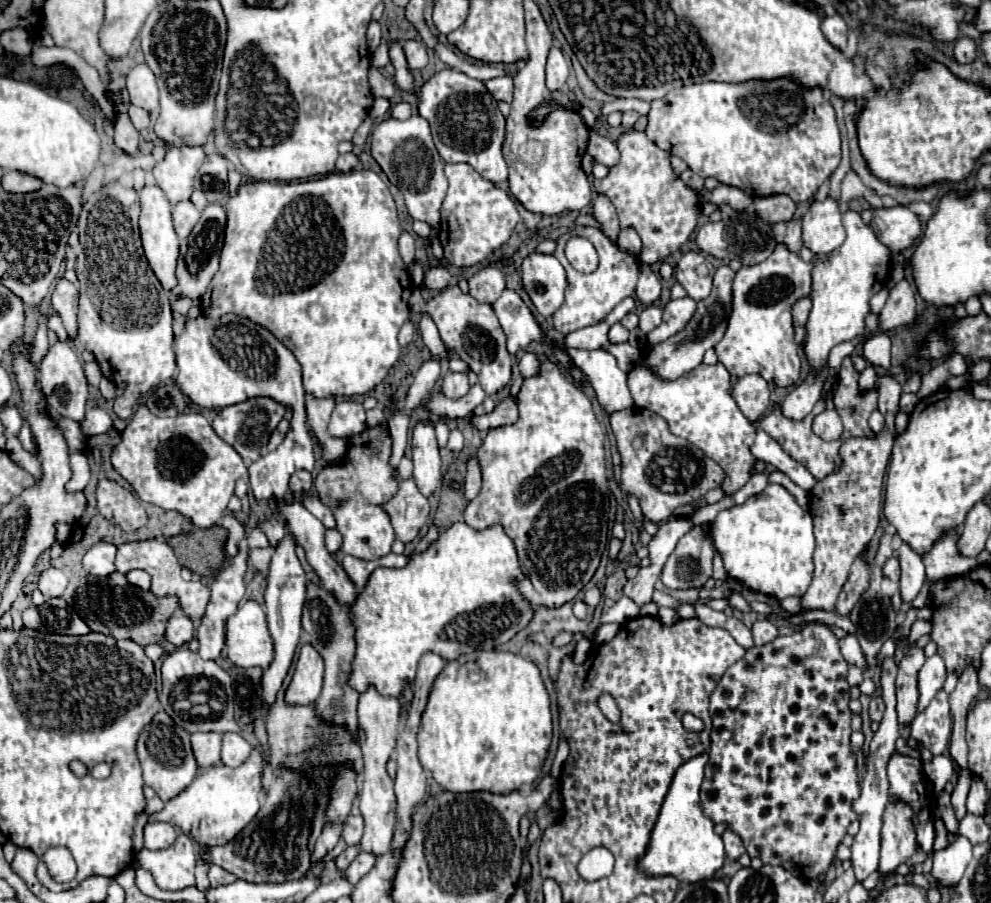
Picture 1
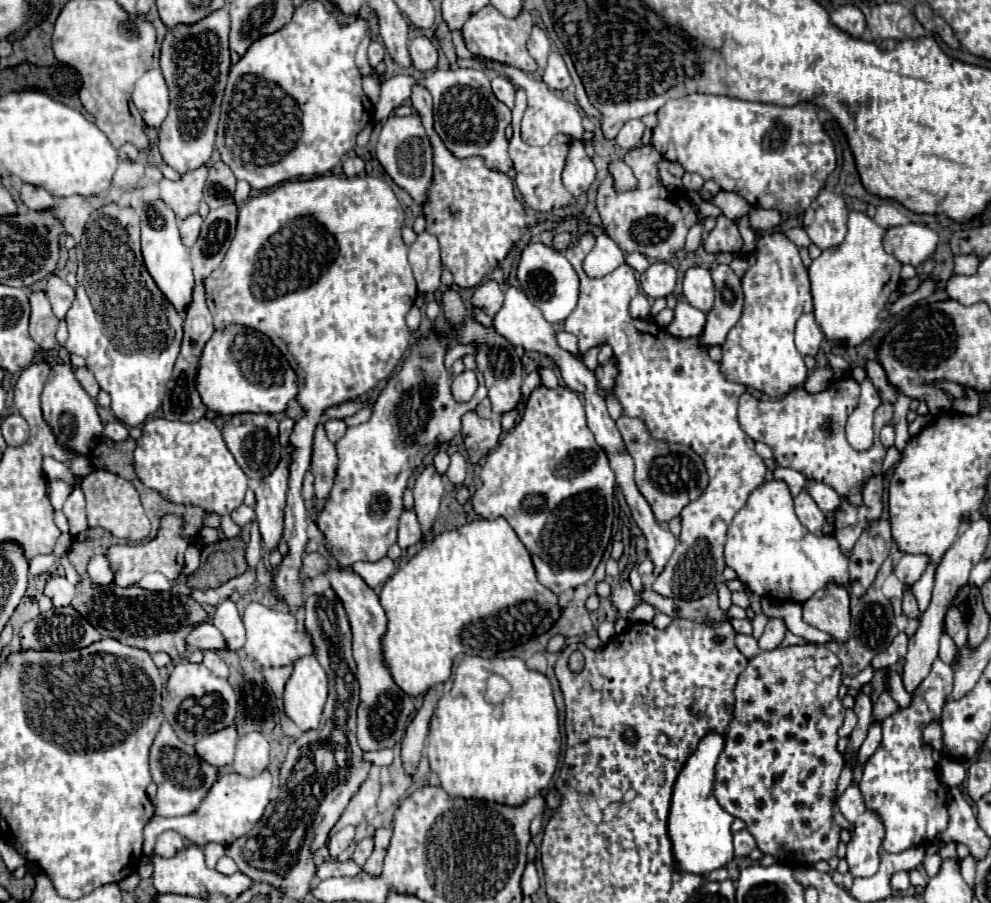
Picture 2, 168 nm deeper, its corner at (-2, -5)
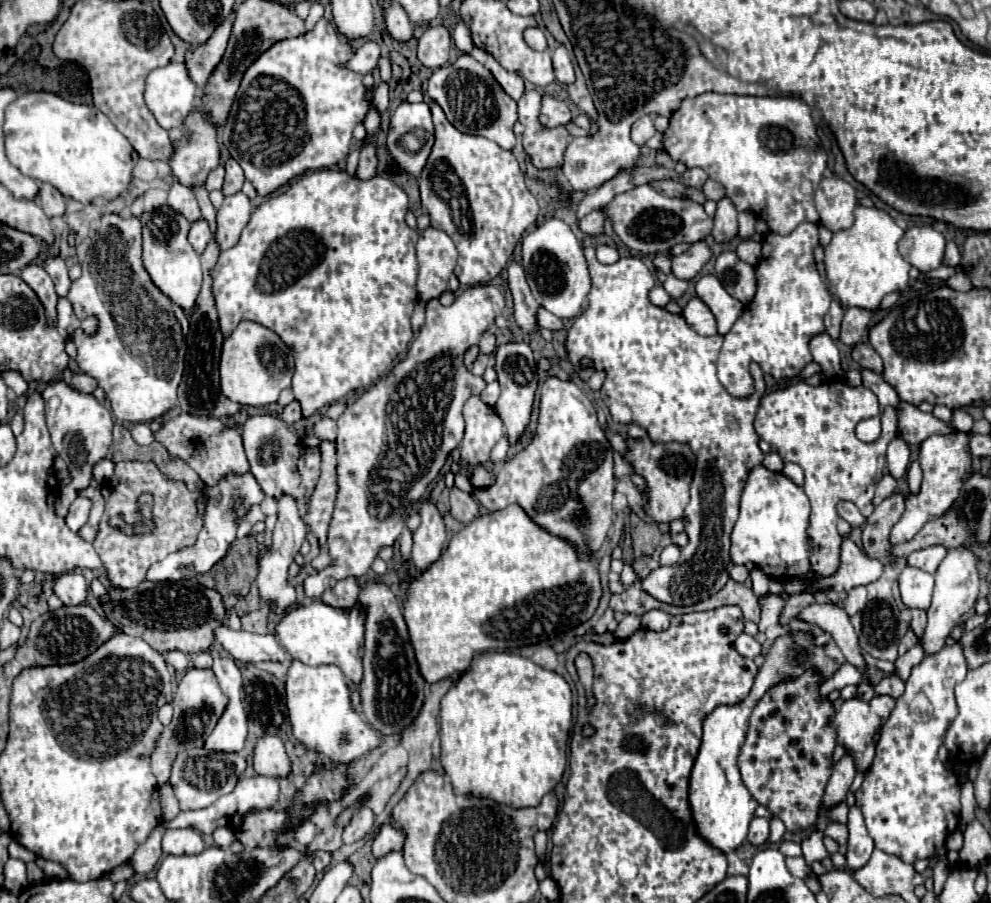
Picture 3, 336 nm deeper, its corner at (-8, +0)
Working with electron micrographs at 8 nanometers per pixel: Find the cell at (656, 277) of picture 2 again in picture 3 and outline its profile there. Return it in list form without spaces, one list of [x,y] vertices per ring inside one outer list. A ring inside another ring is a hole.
[[[698,241],[694,243],[686,253],[678,255],[678,257],[672,257],[672,273],[678,277],[678,279],[686,279],[690,281],[700,269],[702,265],[710,259],[710,249],[704,241]]]

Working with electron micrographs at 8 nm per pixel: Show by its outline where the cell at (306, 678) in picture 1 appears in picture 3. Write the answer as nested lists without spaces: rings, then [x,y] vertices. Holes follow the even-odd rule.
[[[294,661],[286,675],[286,707],[292,723],[292,733],[308,749],[322,751],[336,763],[352,763],[380,747],[380,735],[370,729],[352,705],[350,689],[346,685],[344,673],[336,665],[318,665],[310,667],[302,661]],[[346,731],[348,741],[340,741],[340,735]]]

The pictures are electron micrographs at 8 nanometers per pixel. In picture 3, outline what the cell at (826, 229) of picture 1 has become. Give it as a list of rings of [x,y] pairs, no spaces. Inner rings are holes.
[[[824,177],[816,189],[816,211],[820,225],[832,233],[848,229],[854,223],[854,207],[858,205],[856,191],[840,177]]]

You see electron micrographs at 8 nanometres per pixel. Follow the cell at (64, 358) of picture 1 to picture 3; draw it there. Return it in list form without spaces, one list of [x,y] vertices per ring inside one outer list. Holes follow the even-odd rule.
[[[62,379],[48,383],[42,391],[42,397],[46,403],[46,421],[52,445],[56,453],[66,461],[72,475],[72,481],[66,487],[60,487],[60,499],[56,501],[56,513],[64,517],[68,513],[70,503],[76,499],[76,493],[90,483],[94,463],[98,463],[108,455],[114,423],[110,411],[102,403],[98,403],[92,393],[80,393]]]

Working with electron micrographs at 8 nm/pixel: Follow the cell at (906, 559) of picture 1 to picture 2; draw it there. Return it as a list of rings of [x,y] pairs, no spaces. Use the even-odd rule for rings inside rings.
[[[906,588],[904,590],[904,602],[902,602],[902,608],[904,608],[904,614],[908,618],[920,618],[920,610],[918,610],[918,604],[916,604],[916,598],[912,596],[912,592]]]

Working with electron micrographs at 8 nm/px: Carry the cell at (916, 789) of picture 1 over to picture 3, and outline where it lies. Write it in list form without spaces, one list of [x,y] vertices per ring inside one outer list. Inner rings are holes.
[[[958,643],[926,657],[912,669],[906,681],[906,693],[896,701],[894,711],[882,727],[874,765],[856,791],[856,805],[864,813],[868,833],[876,847],[890,855],[898,855],[906,863],[930,857],[936,847],[936,835],[946,833],[940,829],[948,829],[948,821],[960,817],[960,783],[938,759],[938,747],[944,743],[950,721],[958,715],[954,687],[966,673],[966,661]],[[920,693],[932,705],[928,723],[916,723],[910,717],[910,703]]]

